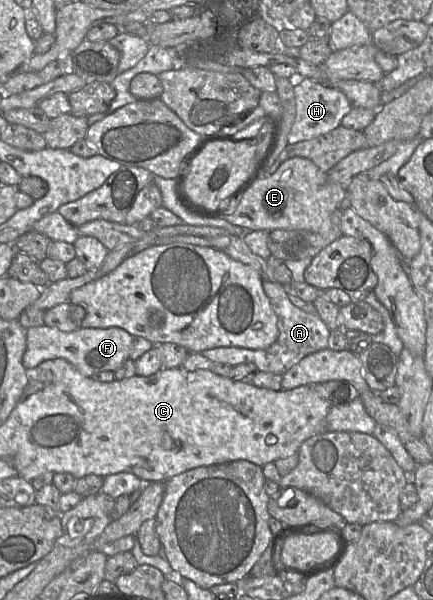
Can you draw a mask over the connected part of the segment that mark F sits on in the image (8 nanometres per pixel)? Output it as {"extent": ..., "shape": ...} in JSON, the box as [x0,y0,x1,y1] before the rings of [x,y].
{"extent":[22,325,133,377],"shape":[[[47,325],[30,327],[26,329],[26,350],[22,364],[27,369],[34,369],[43,361],[63,358],[83,375],[92,377],[99,372],[117,370],[130,357],[132,342],[133,336],[119,327],[79,327],[72,332]]]}

